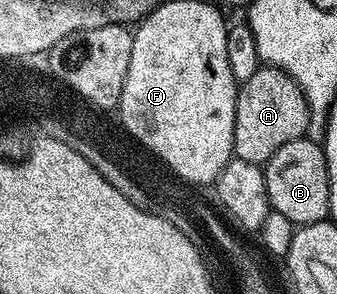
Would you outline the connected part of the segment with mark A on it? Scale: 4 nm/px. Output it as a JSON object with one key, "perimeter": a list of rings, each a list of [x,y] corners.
{"perimeter":[[[262,66],[256,71],[254,78],[239,85],[232,143],[235,159],[263,166],[274,154],[274,150],[278,150],[278,146],[286,146],[286,142],[301,139],[308,131],[308,103],[300,87],[286,72]]]}

